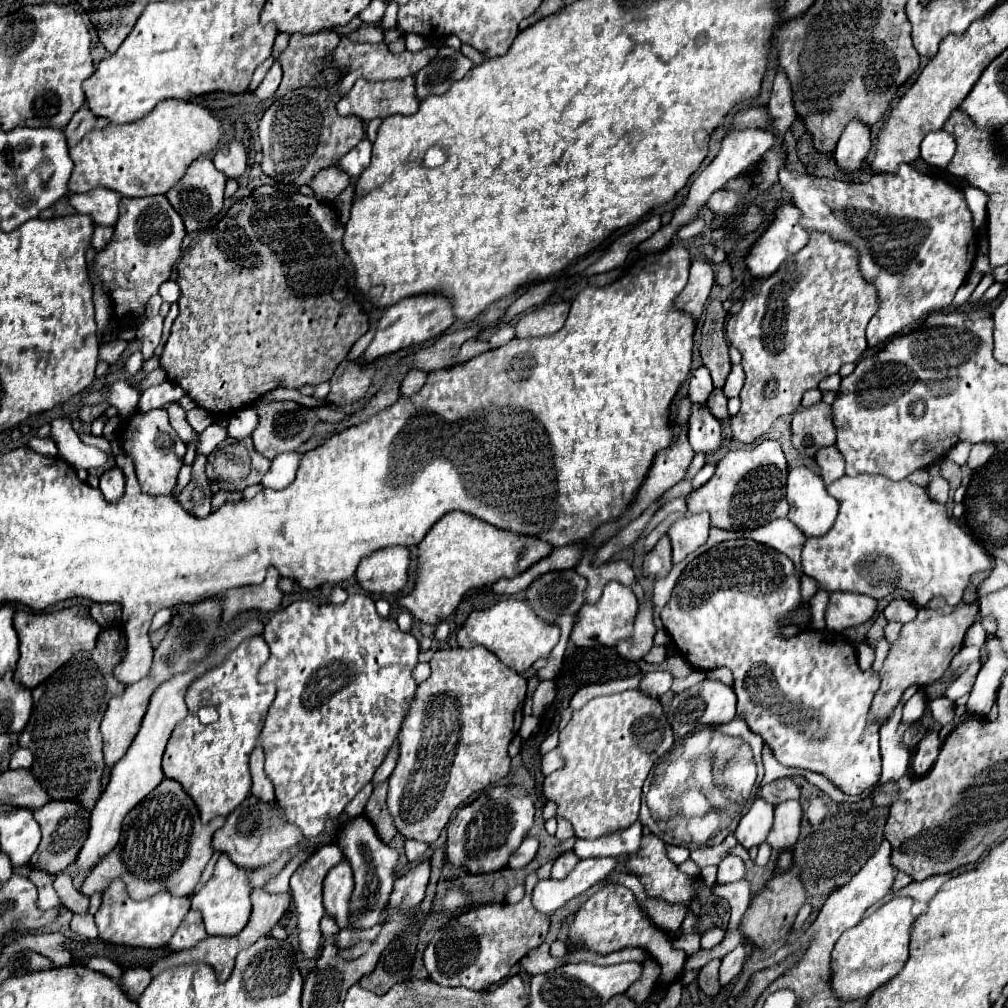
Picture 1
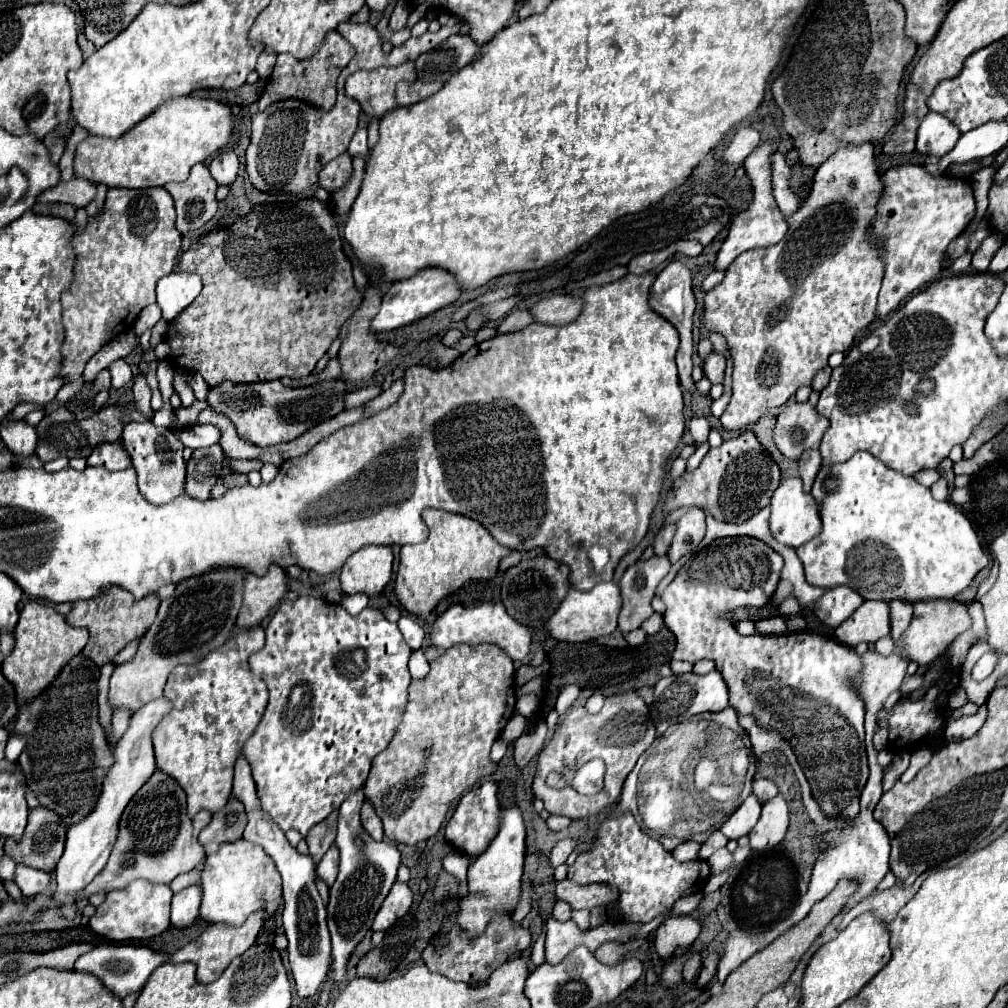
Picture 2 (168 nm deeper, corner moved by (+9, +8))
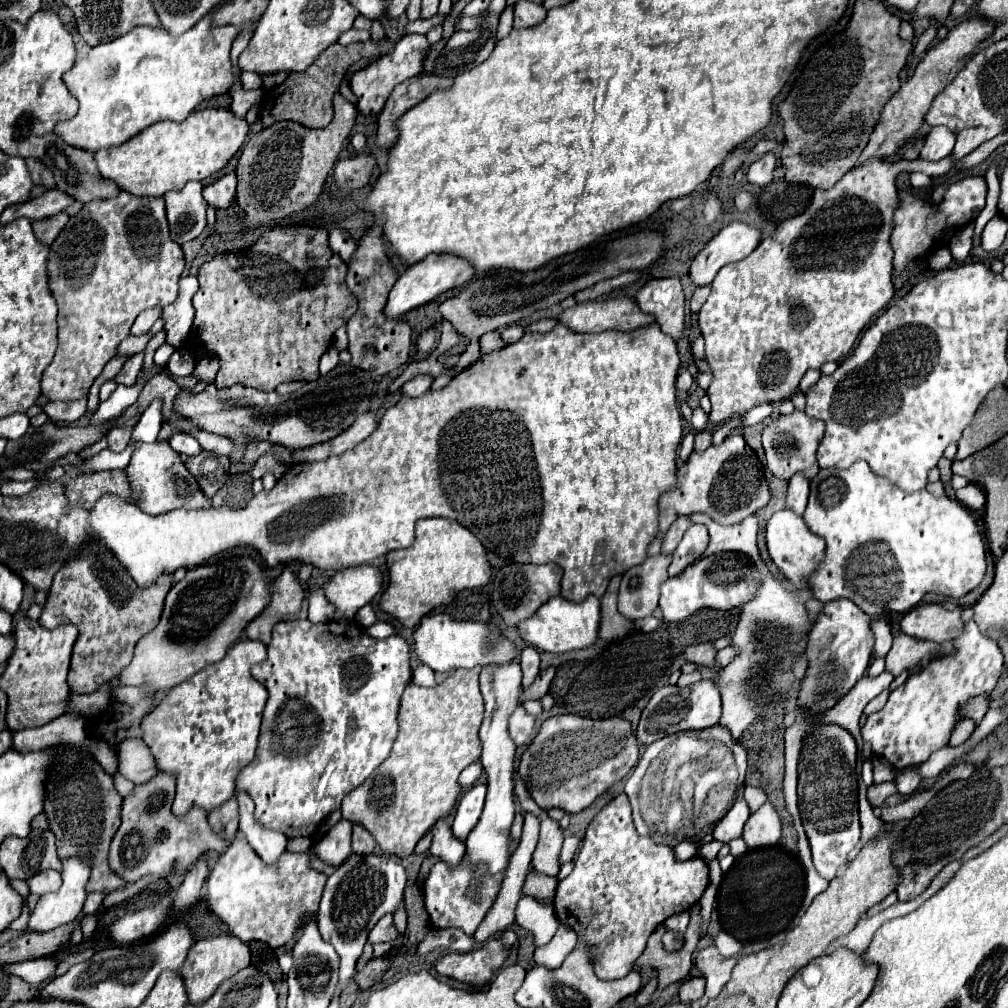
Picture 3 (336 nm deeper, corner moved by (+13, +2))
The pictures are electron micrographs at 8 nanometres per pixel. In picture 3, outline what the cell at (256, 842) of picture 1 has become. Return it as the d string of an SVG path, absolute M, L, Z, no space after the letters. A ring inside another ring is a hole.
M230 798L220 808L210 810L208 812L208 822L210 822L212 830L222 840L230 842L234 838L234 834L238 832L238 802L236 802L236 798Z

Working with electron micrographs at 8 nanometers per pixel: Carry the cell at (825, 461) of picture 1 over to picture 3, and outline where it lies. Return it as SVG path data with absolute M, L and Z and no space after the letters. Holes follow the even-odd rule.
M798 472L788 482L786 506L792 508L792 512L796 512L798 516L802 516L804 510L806 510L806 502L808 502L808 480L804 480L804 474Z

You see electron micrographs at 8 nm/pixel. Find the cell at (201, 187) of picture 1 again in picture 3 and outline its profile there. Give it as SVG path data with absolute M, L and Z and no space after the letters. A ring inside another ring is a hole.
M188 182L180 192L164 194L170 236L176 244L186 244L202 234L206 228L206 208L202 198L202 184Z

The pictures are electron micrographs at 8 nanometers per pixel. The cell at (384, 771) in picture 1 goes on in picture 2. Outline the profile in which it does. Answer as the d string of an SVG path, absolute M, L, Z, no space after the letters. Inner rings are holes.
M358 788L342 802L338 814L338 830L334 844L340 850L340 874L330 888L328 902L328 930L332 936L332 970L336 984L346 980L346 960L356 944L370 932L372 920L380 910L390 886L396 882L396 872L401 865L401 853L390 840L376 842L360 822L360 806L364 804L364 788Z

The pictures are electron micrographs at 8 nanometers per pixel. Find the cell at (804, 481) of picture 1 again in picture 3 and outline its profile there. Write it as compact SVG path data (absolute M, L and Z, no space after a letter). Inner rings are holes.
M784 508L776 512L766 526L766 544L768 554L772 562L778 566L778 570L796 586L810 590L810 574L816 572L820 562L824 560L824 540L806 528L806 522L796 516L792 510Z

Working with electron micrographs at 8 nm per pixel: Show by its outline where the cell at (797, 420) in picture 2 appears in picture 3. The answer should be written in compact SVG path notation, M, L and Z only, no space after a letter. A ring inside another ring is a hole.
M794 410L788 416L778 416L776 420L772 420L762 432L762 444L770 472L780 480L790 480L790 476L794 476L796 472L802 472L808 480L812 480L820 472L820 466L816 464L816 450L822 436L824 422L810 418L806 416L806 412L800 410Z

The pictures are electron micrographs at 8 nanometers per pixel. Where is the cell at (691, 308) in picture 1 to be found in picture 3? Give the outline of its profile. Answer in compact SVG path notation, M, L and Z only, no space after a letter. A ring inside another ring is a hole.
M654 278L646 282L638 294L636 304L642 312L654 314L660 330L676 342L684 330L684 292L678 278Z

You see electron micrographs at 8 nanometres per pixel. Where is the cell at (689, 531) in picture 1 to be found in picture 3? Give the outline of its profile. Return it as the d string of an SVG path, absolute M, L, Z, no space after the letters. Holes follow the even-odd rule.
M692 524L684 534L682 542L678 544L678 548L674 550L668 574L678 576L686 566L694 564L704 554L706 548L708 548L708 530L702 524Z

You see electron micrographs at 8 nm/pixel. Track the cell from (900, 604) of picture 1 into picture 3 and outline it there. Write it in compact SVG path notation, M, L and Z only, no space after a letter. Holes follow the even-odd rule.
M906 634L894 636L894 646L886 656L886 670L898 676L902 670L914 670L924 656L936 654L936 646L928 640L916 640ZM934 648L934 650L932 650Z

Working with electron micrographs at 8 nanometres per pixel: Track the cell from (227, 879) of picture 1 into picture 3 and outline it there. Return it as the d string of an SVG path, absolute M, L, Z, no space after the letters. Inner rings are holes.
M238 836L210 870L206 880L206 900L210 910L230 926L236 938L242 942L260 940L270 948L278 948L288 944L294 938L294 932L302 926L304 918L316 912L326 878L326 874L312 868L306 852L284 852L280 858L280 868L266 866L248 840Z

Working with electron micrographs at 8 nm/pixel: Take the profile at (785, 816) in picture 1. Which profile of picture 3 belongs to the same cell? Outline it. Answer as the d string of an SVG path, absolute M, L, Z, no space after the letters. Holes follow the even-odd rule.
M766 802L760 810L756 810L748 824L744 826L744 842L748 848L760 848L760 846L774 846L780 840L780 818L770 802Z

